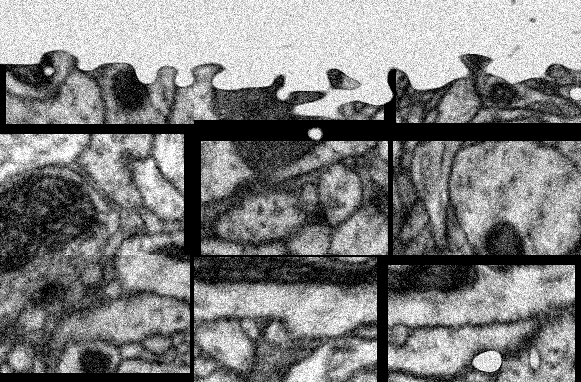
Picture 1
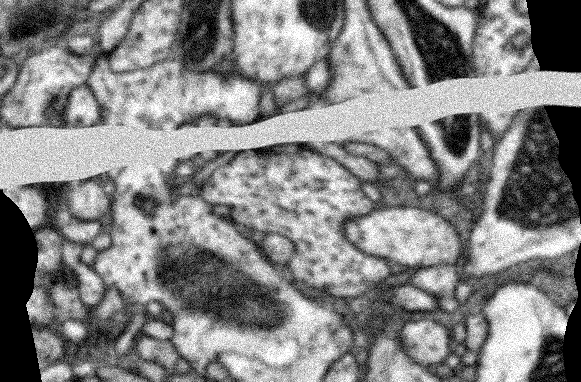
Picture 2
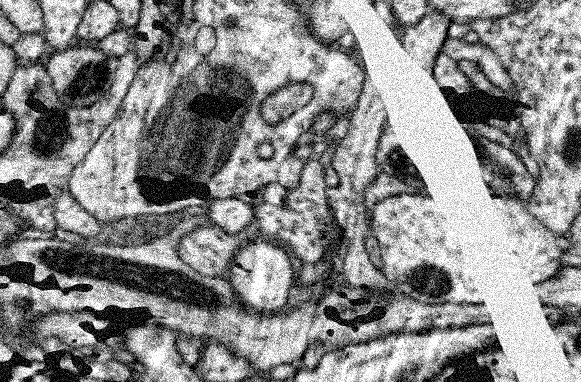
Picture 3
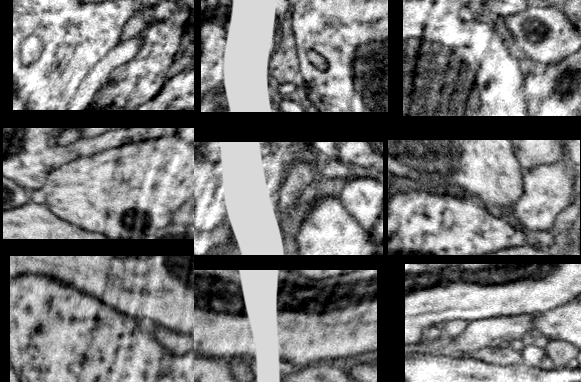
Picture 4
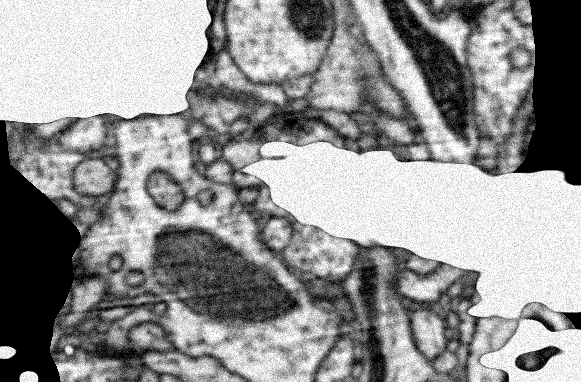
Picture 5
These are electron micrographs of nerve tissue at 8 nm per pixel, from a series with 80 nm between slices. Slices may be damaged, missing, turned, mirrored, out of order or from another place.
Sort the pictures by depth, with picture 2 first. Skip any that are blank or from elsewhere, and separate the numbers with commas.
2, 5, 3, 1, 4

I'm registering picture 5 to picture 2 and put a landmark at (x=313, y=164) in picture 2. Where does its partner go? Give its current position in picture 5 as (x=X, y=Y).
(x=319, y=129)

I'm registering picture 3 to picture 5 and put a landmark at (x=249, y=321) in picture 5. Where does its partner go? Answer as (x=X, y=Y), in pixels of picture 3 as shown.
(x=141, y=166)

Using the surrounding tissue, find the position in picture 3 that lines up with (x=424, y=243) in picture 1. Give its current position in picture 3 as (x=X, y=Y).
(x=338, y=266)

